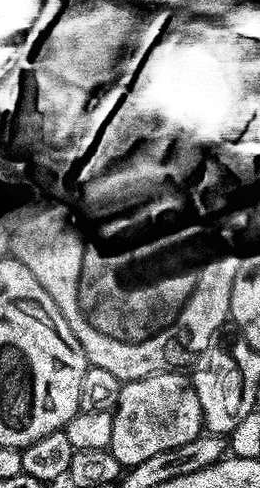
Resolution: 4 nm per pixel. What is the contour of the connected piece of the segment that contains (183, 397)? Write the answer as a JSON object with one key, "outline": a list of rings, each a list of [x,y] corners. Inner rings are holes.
{"outline":[[[184,371],[156,372],[138,380],[122,383],[117,407],[113,409],[111,442],[108,450],[119,458],[122,469],[139,466],[147,458],[175,446],[187,446],[196,436],[202,435],[203,406],[195,394],[192,379]]]}

